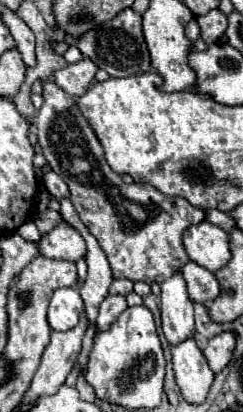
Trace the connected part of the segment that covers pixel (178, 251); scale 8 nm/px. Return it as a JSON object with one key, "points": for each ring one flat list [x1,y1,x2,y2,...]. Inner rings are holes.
{"points":[[47,81,43,85,45,103,37,113,39,145,51,169,69,185,69,199,105,251,115,279,163,283,187,261,181,235,187,227,205,219,205,211,193,207,183,197,167,197,149,183,125,185,103,157,103,147,83,117,77,101]]}

